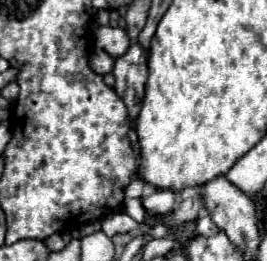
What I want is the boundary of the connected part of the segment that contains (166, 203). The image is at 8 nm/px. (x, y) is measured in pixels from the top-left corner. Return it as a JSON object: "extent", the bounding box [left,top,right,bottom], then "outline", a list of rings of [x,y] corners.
{"extent":[142,190,176,216],"outline":[[[156,190],[152,196],[144,198],[142,204],[144,204],[148,214],[162,216],[162,214],[166,214],[166,212],[170,212],[174,208],[174,200],[176,200],[174,192],[170,192],[170,190]]]}

